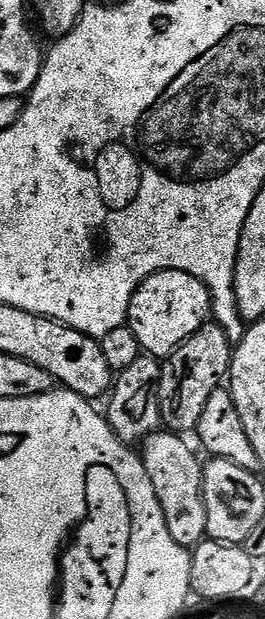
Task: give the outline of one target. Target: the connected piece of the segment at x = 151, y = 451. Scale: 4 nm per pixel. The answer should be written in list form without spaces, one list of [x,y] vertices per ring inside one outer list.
[[[157,431],[144,438],[142,456],[146,475],[150,475],[150,483],[154,483],[154,491],[158,495],[158,503],[162,503],[162,515],[166,515],[166,528],[170,530],[170,536],[183,549],[195,549],[208,537],[206,503],[202,495],[204,466],[201,458],[189,452],[179,433],[171,431]]]

